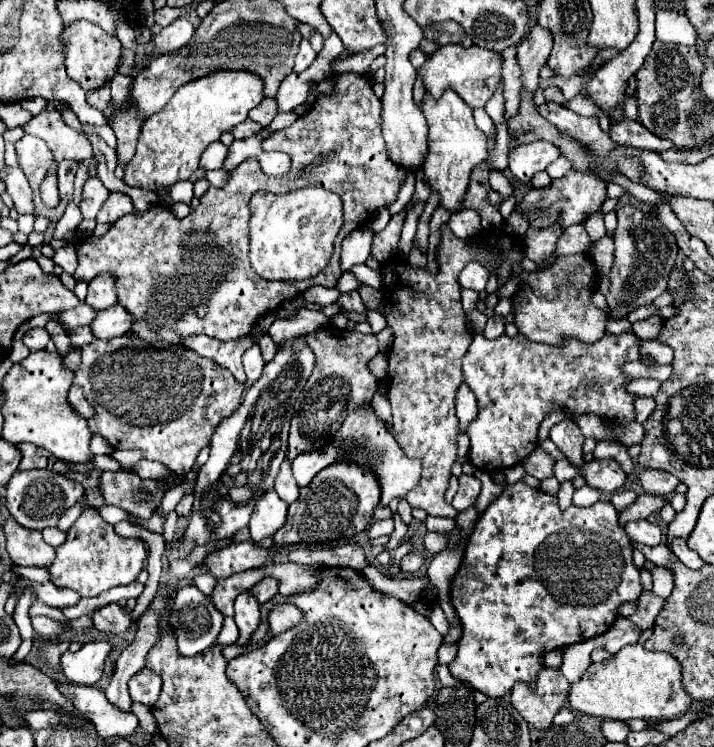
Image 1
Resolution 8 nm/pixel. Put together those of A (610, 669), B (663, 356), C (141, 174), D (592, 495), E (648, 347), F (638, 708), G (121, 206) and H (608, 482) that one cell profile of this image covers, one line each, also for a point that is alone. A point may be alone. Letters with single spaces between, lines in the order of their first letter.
A F
B E
C
D
G
H

